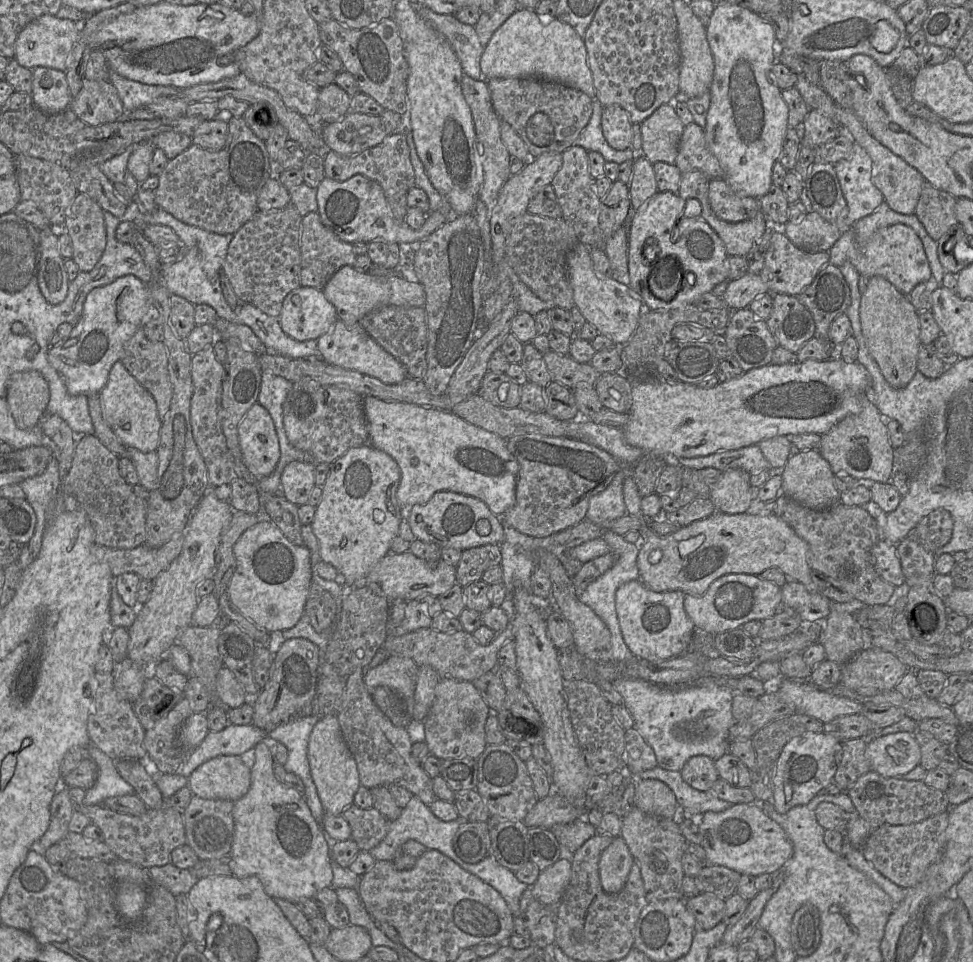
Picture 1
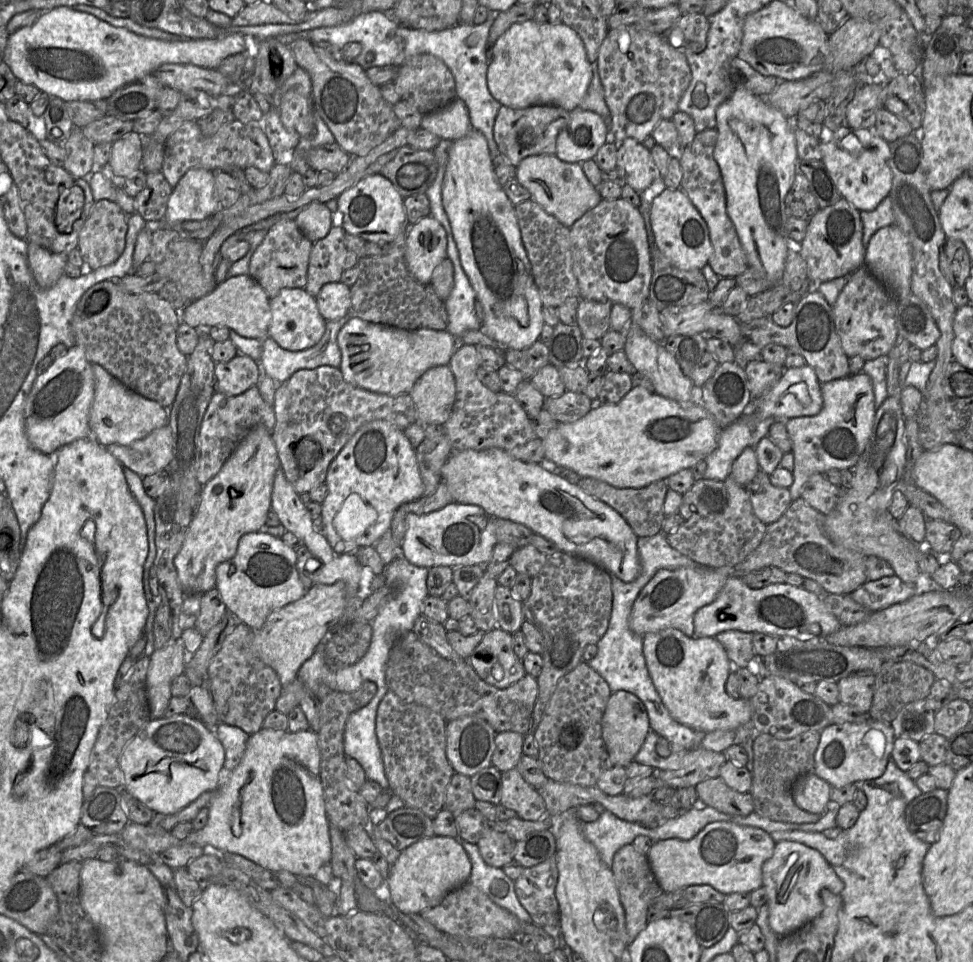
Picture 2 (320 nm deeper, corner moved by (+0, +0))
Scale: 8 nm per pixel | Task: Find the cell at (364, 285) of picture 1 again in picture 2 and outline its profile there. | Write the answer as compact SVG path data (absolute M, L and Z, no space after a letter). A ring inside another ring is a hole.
M342 282L325 284L315 298L319 312L326 321L335 321L347 316L351 306L350 287Z

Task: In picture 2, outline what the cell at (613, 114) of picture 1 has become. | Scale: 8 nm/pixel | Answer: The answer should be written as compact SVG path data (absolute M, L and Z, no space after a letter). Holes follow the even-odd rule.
M633 138L618 143L616 169L623 183L628 184L638 193L660 177L650 150Z

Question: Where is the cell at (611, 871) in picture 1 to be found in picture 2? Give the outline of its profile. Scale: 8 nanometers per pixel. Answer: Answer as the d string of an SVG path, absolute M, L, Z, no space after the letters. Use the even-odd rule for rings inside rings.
M731 821L707 824L690 840L666 839L653 843L646 857L663 891L707 884L728 895L750 893L763 886L762 865L773 855L776 842L765 830Z

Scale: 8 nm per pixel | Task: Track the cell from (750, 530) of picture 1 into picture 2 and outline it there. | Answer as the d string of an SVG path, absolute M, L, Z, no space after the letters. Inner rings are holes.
M729 566L660 569L636 598L629 618L630 629L639 636L644 636L647 633L674 628L690 638L694 637L693 621L696 611L712 603L725 581L736 574L736 569Z

